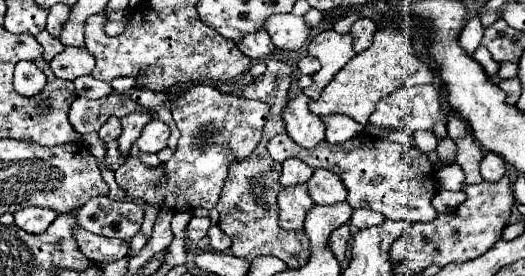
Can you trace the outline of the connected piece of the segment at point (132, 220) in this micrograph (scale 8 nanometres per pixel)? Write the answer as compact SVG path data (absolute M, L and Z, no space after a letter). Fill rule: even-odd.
M92 197L76 213L76 223L102 237L132 239L142 225L144 211L136 203Z

